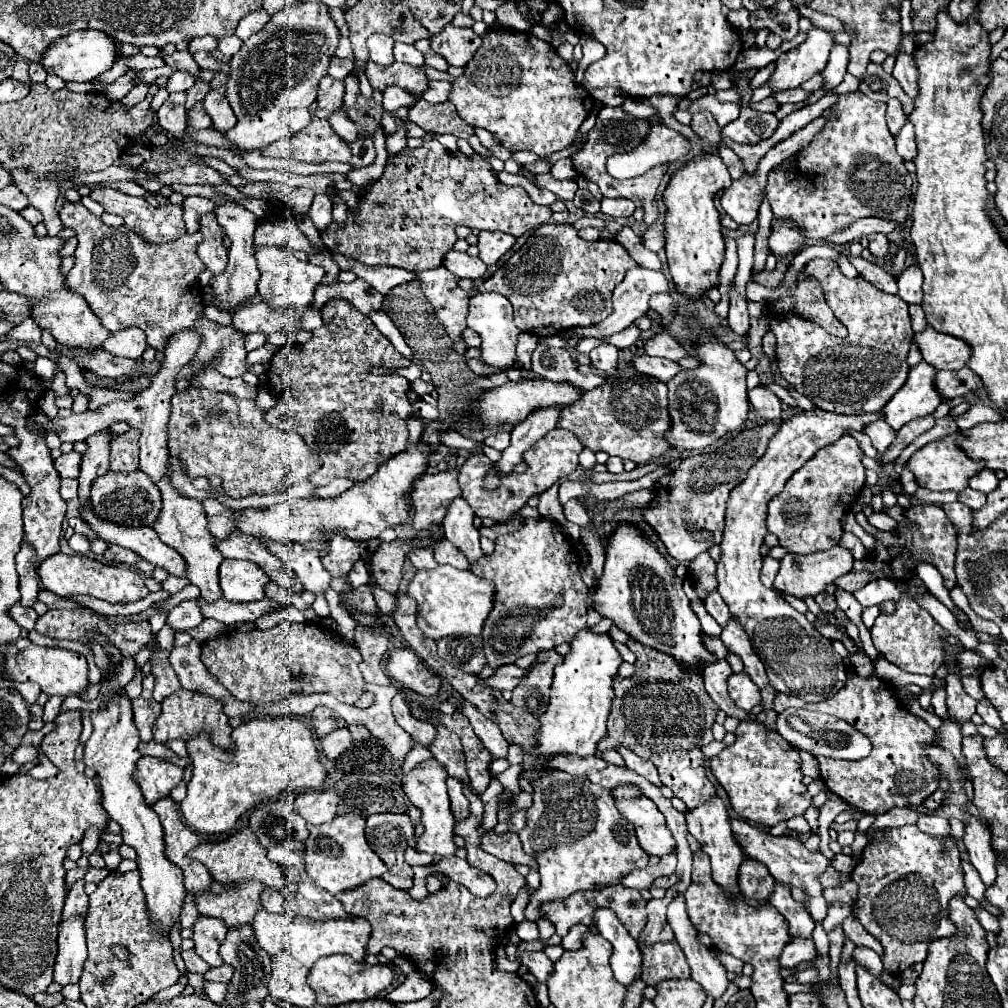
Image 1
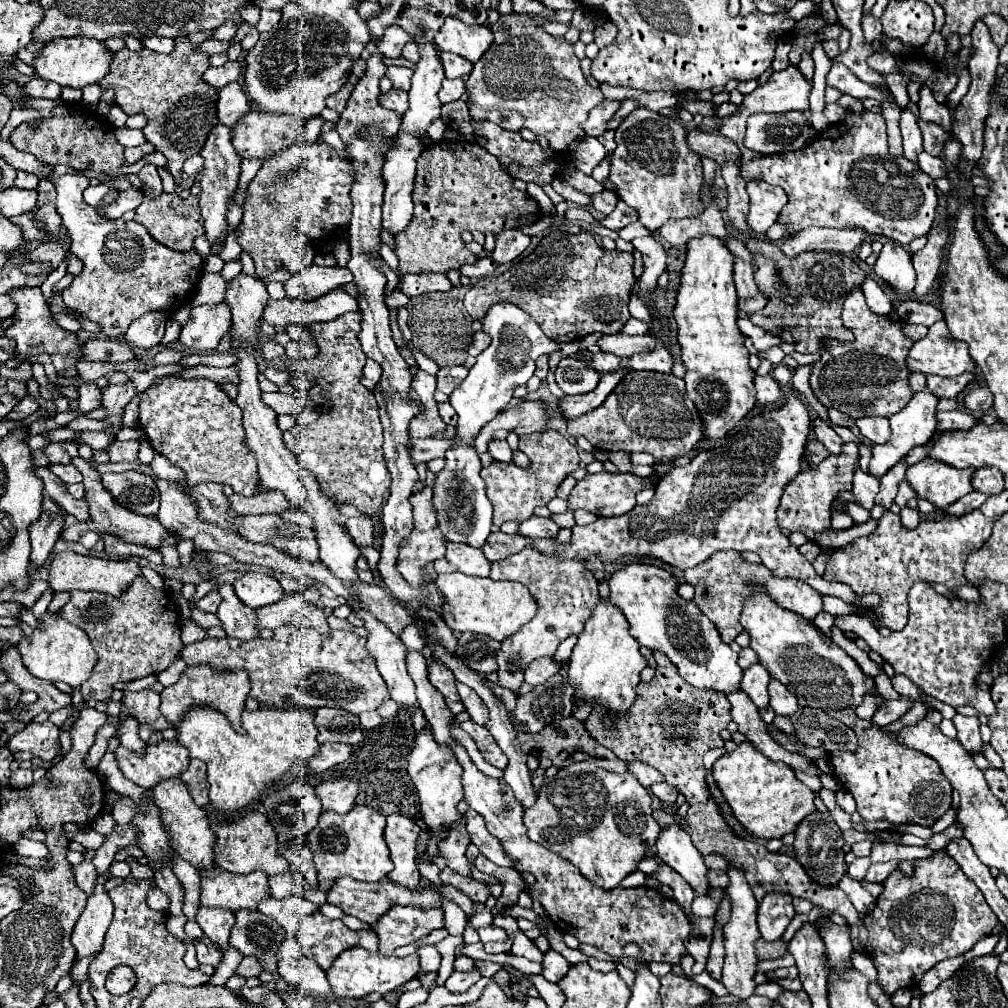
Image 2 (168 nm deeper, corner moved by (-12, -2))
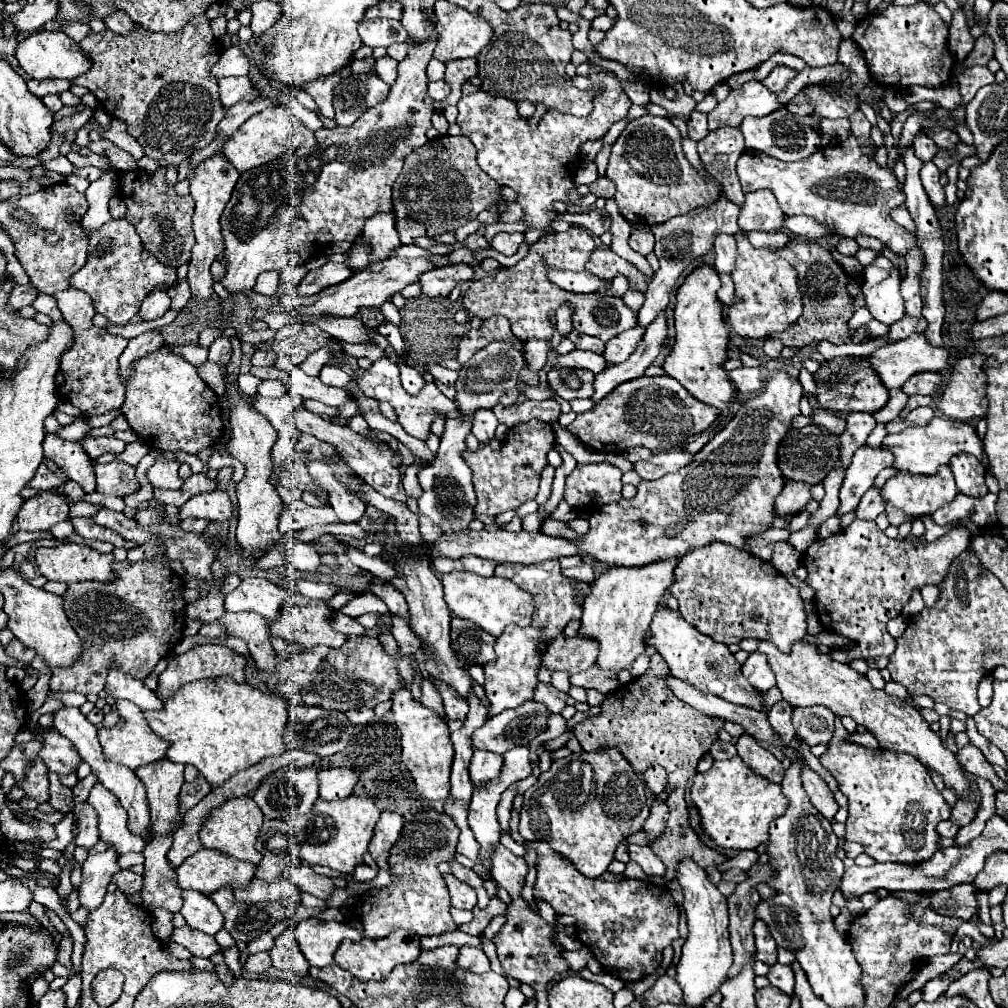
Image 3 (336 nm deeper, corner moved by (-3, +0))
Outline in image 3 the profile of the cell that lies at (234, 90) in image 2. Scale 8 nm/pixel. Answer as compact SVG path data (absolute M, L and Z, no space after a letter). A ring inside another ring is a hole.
M228 77L228 79L218 79L220 87L220 103L224 109L240 103L240 101L252 101L256 99L256 91L248 77Z

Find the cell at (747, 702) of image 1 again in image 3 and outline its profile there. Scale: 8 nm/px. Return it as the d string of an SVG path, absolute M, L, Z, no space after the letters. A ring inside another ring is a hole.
M750 653L750 657L742 663L744 677L750 681L750 685L758 691L758 693L766 693L768 689L772 689L776 685L774 673L766 661L766 657L762 653Z

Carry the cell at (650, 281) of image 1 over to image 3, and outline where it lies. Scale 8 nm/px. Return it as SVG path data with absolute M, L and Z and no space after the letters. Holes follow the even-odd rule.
M640 229L640 231L632 233L630 239L628 239L628 243L640 255L648 255L648 253L654 251L654 235L648 229Z

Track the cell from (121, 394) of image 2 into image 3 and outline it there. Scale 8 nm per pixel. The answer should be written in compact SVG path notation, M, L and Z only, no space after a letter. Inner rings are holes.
M148 331L148 333L142 333L142 335L130 339L128 347L120 355L120 383L124 387L128 387L128 381L132 379L134 361L140 359L140 357L146 357L148 353L154 353L162 345L164 345L164 341L158 335L158 331Z

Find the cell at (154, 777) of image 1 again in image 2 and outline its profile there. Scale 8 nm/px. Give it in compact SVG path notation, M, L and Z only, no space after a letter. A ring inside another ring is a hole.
M167 739L155 745L147 745L143 755L137 755L125 747L117 747L115 759L119 763L121 773L147 791L153 789L163 779L181 775L181 771L189 767L187 747Z

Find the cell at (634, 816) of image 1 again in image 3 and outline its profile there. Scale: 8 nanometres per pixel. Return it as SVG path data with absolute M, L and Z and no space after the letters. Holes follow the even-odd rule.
M692 859L678 863L676 879L684 893L684 911L688 917L688 939L682 945L682 955L676 965L676 981L684 991L686 1005L702 1005L706 997L718 991L720 983L726 979L732 967L732 947L728 941L728 909L726 899L718 887L710 881L708 873L698 867Z

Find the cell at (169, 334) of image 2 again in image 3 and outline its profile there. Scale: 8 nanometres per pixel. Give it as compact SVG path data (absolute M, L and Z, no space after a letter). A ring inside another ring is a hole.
M186 280L185 282L180 282L177 285L178 287L171 287L167 290L167 293L171 297L171 307L170 309L180 309L181 307L185 308L187 305L188 300L191 297L190 288L188 287L188 283Z

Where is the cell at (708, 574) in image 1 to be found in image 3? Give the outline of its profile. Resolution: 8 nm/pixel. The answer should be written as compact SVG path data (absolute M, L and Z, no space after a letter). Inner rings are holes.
M720 543L694 549L692 553L680 559L680 565L676 565L676 583L672 583L670 593L678 599L680 613L688 623L700 629L700 633L724 645L740 643L746 637L754 639L768 637L780 651L788 653L794 641L808 635L804 601L798 595L798 591L788 583L788 579L782 573L776 573L776 569L772 569L768 561L754 557L744 549L732 549L730 545L720 545Z

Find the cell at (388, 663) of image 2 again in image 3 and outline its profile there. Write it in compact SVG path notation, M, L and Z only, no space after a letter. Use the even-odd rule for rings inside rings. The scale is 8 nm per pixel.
M396 689L392 693L392 711L396 725L402 733L402 763L410 771L416 791L420 797L428 803L434 801L446 801L448 799L448 777L450 777L450 765L454 757L452 741L448 725L442 721L442 717L430 709L426 709L422 703L414 701L410 695L410 689Z

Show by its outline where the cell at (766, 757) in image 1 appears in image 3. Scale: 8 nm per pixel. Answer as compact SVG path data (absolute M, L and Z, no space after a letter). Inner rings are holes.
M736 755L726 761L714 761L710 771L696 773L690 795L700 811L704 833L726 849L756 849L768 841L768 825L788 809L788 799L778 783L756 777L748 765Z

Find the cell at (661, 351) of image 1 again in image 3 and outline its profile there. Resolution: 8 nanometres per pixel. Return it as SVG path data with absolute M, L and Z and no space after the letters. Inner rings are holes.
M572 331L568 335L568 339L576 345L576 349L586 349L586 351L594 351L594 353L604 353L604 341L590 337L590 335L580 335L576 331Z

